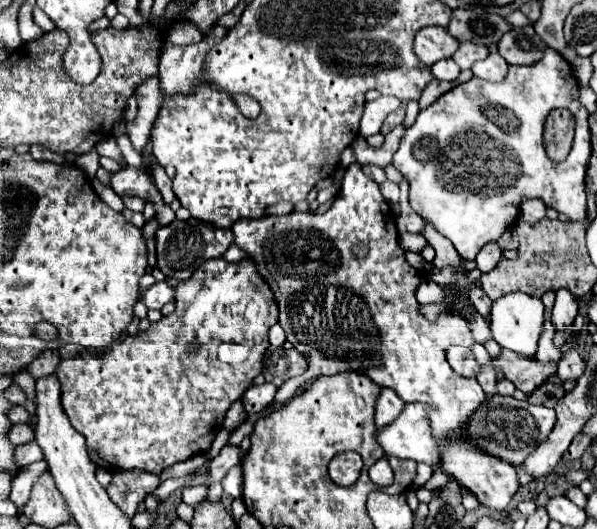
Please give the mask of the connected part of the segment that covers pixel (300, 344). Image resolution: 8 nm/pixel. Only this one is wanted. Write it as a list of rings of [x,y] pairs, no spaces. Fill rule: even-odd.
[[[351,164],[345,168],[341,193],[327,212],[241,218],[233,224],[237,246],[257,264],[271,290],[273,286],[277,290],[279,324],[287,340],[309,362],[305,374],[291,378],[277,390],[275,402],[289,400],[301,384],[317,376],[355,370],[367,374],[379,386],[395,390],[405,402],[431,404],[435,410],[429,420],[433,434],[441,436],[443,472],[455,478],[483,506],[503,512],[519,488],[515,468],[461,438],[461,428],[473,410],[481,406],[485,392],[475,378],[455,374],[445,358],[445,350],[451,344],[473,346],[475,340],[467,322],[459,316],[441,314],[433,324],[419,314],[419,302],[415,300],[415,290],[421,282],[419,272],[405,260],[395,216],[387,202],[383,214],[383,202],[379,186],[363,174],[361,164]],[[361,338],[367,348],[355,350],[353,344]]]

